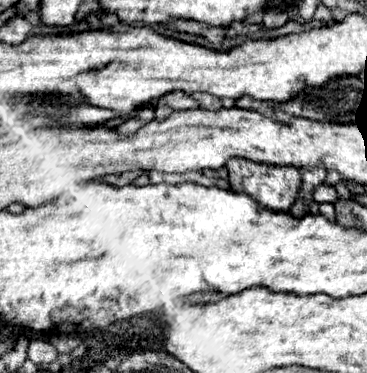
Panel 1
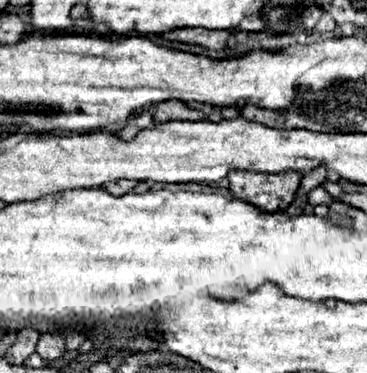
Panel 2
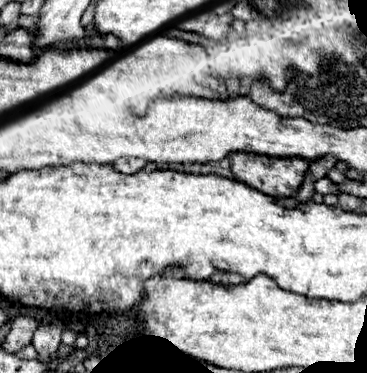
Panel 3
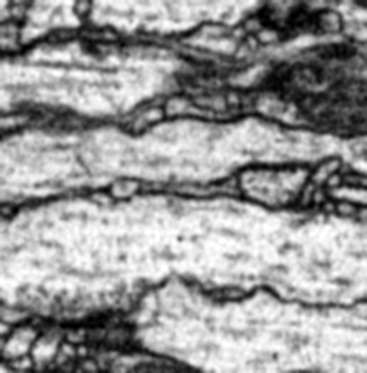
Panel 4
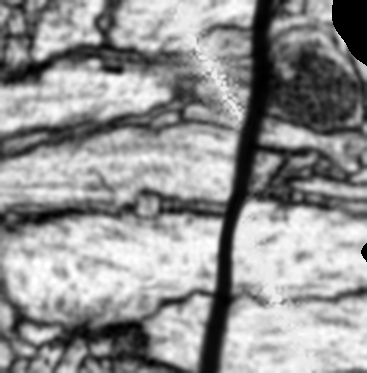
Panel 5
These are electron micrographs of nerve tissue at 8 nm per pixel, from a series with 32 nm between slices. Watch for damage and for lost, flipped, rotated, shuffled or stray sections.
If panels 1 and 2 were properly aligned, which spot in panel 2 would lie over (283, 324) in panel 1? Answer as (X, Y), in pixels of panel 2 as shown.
(303, 327)

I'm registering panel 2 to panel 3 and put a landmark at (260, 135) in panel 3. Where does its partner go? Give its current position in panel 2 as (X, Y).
(259, 151)

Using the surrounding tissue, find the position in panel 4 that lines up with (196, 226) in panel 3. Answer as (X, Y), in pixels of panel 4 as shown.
(197, 246)

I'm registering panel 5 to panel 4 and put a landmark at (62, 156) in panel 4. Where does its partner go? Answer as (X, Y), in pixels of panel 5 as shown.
(74, 170)

